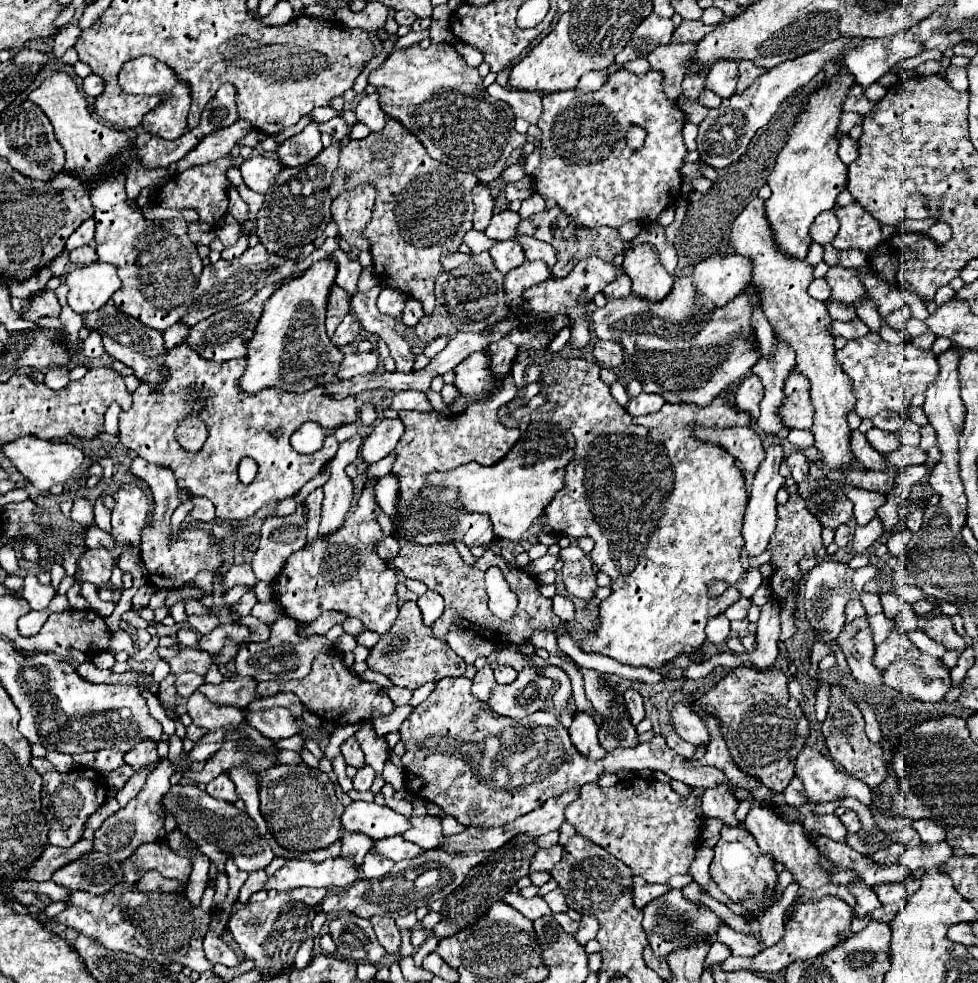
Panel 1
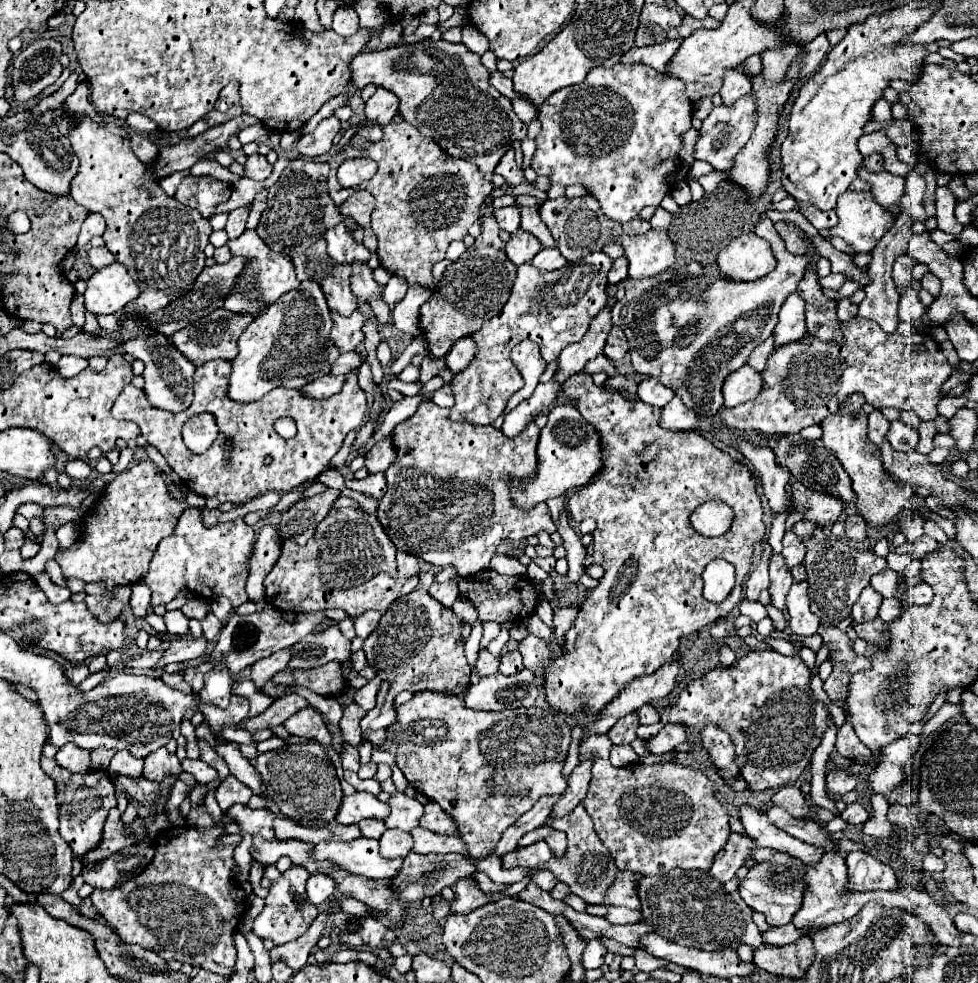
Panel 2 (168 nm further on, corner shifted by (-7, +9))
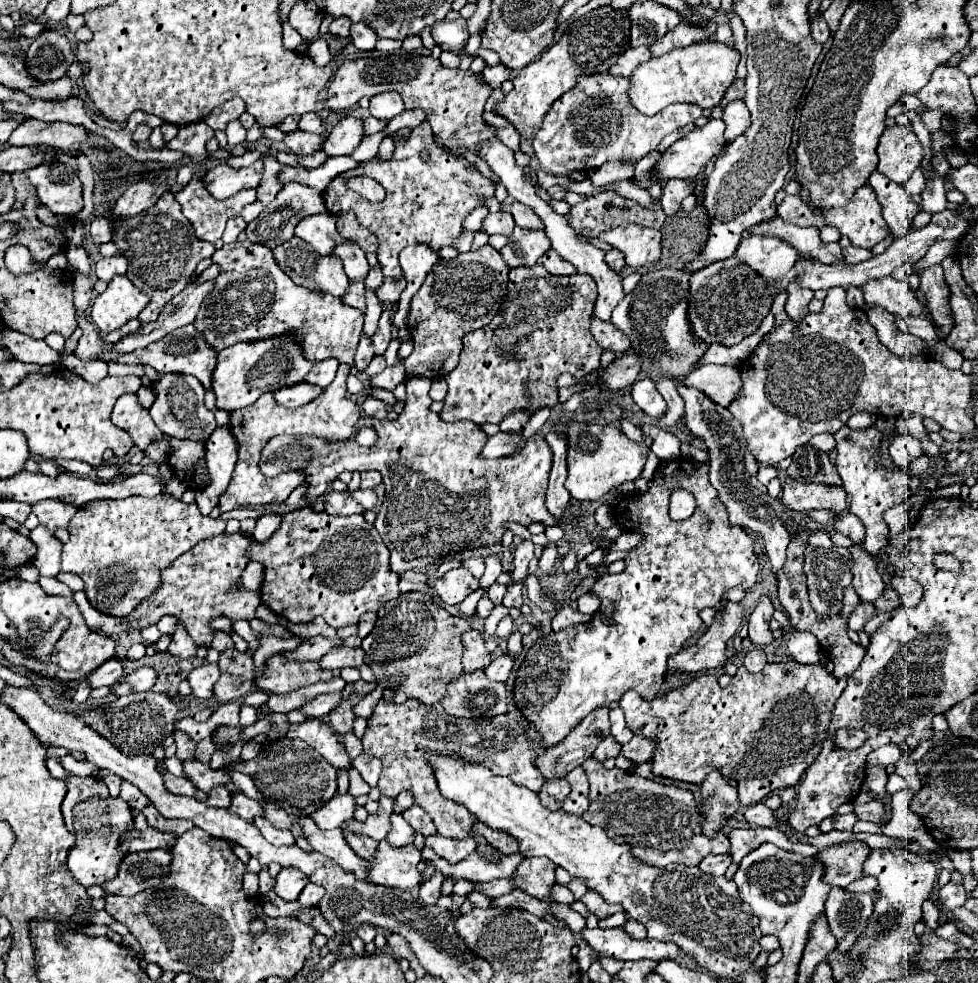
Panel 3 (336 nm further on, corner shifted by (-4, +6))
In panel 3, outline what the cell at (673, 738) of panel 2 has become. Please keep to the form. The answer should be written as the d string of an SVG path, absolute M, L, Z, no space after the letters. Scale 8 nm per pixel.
M634 736L628 744L622 746L622 754L626 758L634 760L636 764L650 760L654 750L656 750L656 746L650 742L650 738L644 738L644 736Z

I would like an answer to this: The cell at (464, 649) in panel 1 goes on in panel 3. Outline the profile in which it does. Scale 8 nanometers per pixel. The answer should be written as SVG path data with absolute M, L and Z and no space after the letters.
M454 568L450 572L446 572L442 578L436 580L434 590L440 596L440 600L444 604L458 604L462 602L470 592L474 592L480 586L480 580L474 578L468 570L464 568Z

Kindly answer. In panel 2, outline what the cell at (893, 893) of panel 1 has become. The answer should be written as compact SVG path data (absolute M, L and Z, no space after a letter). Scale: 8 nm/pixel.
M849 853L845 857L847 863L847 893L861 891L889 891L897 887L897 877L889 865L883 865L869 853Z

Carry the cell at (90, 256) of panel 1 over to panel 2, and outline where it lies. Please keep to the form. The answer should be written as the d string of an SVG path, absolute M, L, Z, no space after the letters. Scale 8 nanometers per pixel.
M93 247L93 249L89 251L89 263L91 263L95 269L103 269L103 267L115 263L115 257L111 255L111 251L109 251L107 247L97 247L97 249Z

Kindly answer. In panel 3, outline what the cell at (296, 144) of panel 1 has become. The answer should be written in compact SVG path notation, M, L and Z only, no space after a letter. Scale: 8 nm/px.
M348 116L342 118L334 130L328 134L328 138L324 140L322 150L328 156L348 156L352 154L352 150L360 144L364 132L362 132L362 120Z

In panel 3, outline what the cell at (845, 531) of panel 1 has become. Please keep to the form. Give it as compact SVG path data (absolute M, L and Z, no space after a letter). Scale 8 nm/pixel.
M852 514L840 516L838 522L836 522L836 530L842 532L844 536L848 536L856 546L862 546L862 542L864 542L864 526L856 516L852 516Z

